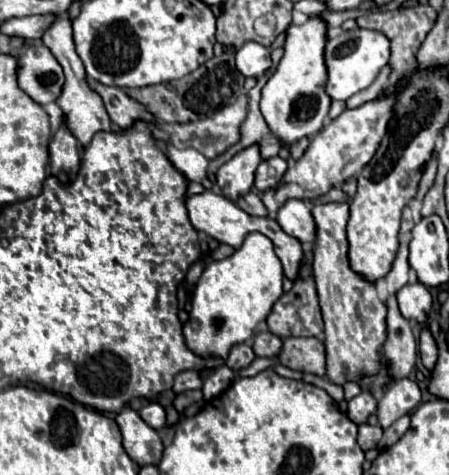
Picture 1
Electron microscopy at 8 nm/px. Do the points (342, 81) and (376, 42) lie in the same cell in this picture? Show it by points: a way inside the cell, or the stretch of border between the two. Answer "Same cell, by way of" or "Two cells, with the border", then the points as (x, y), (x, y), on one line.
Same cell, by way of (356, 60)

